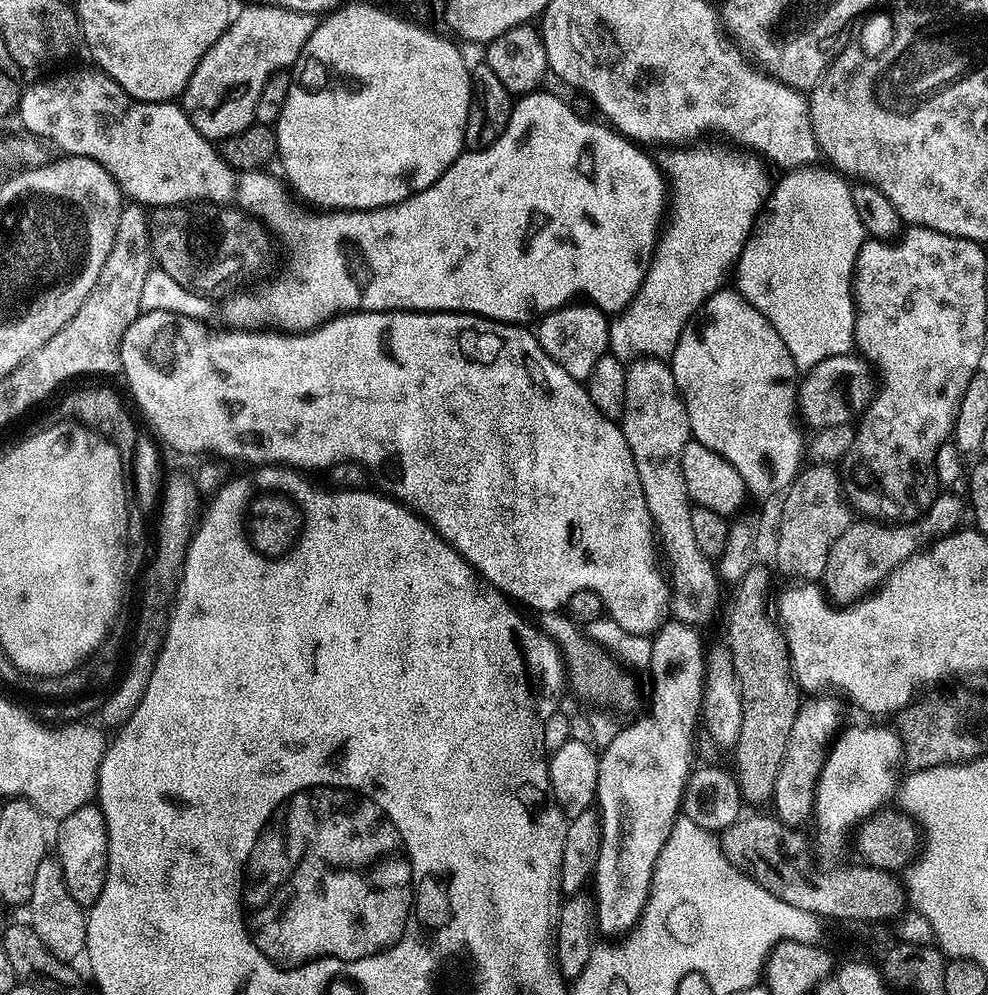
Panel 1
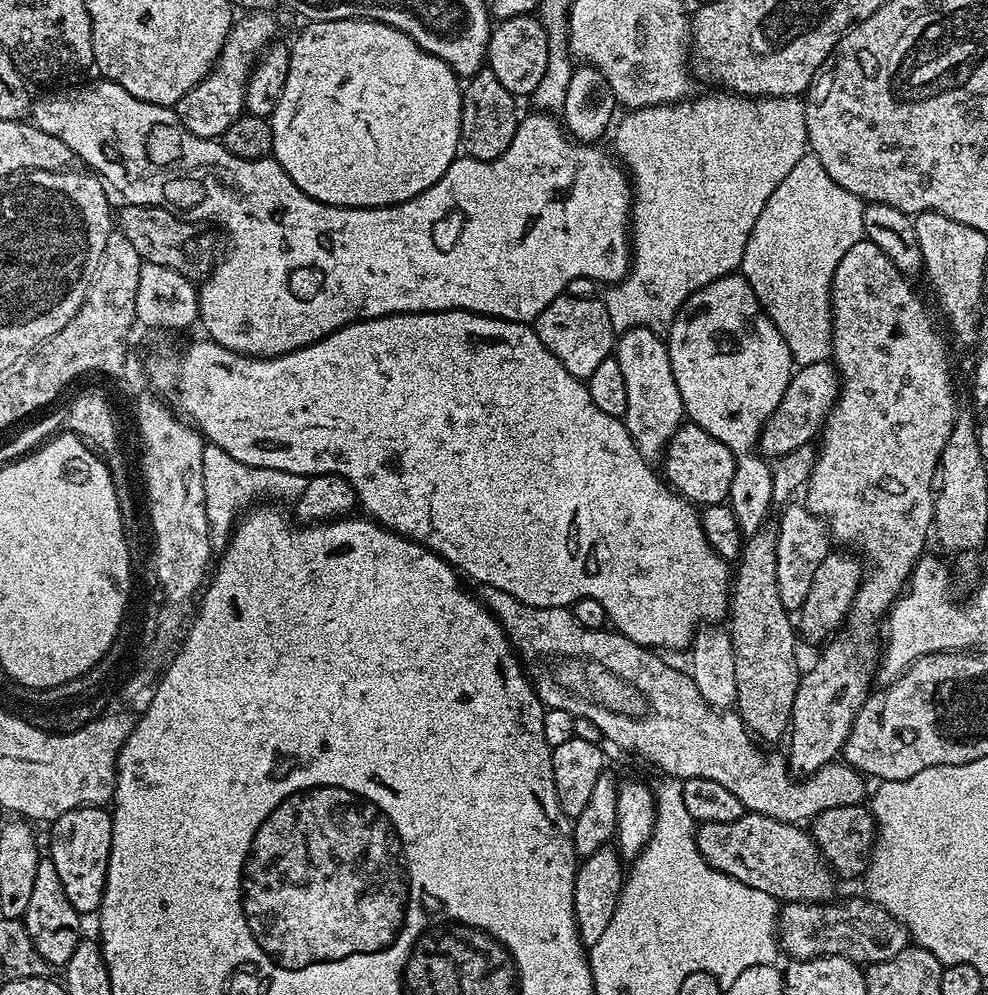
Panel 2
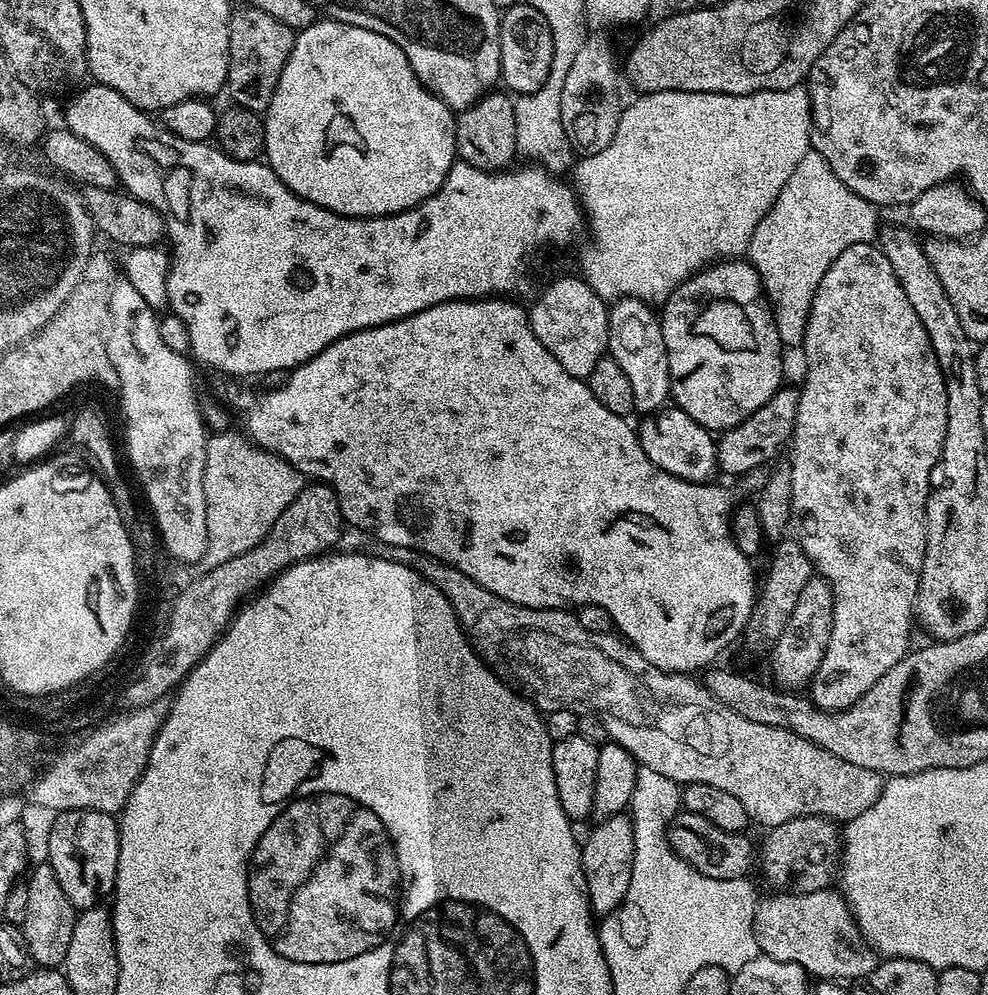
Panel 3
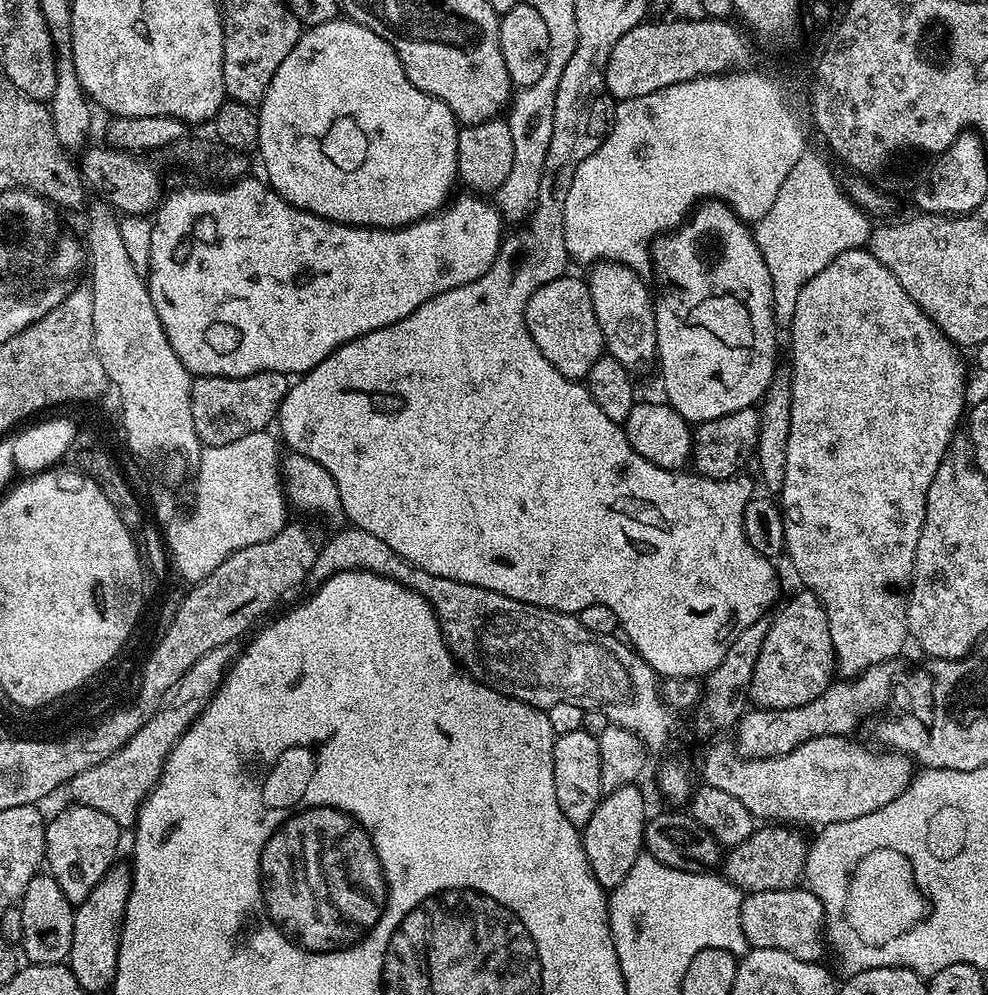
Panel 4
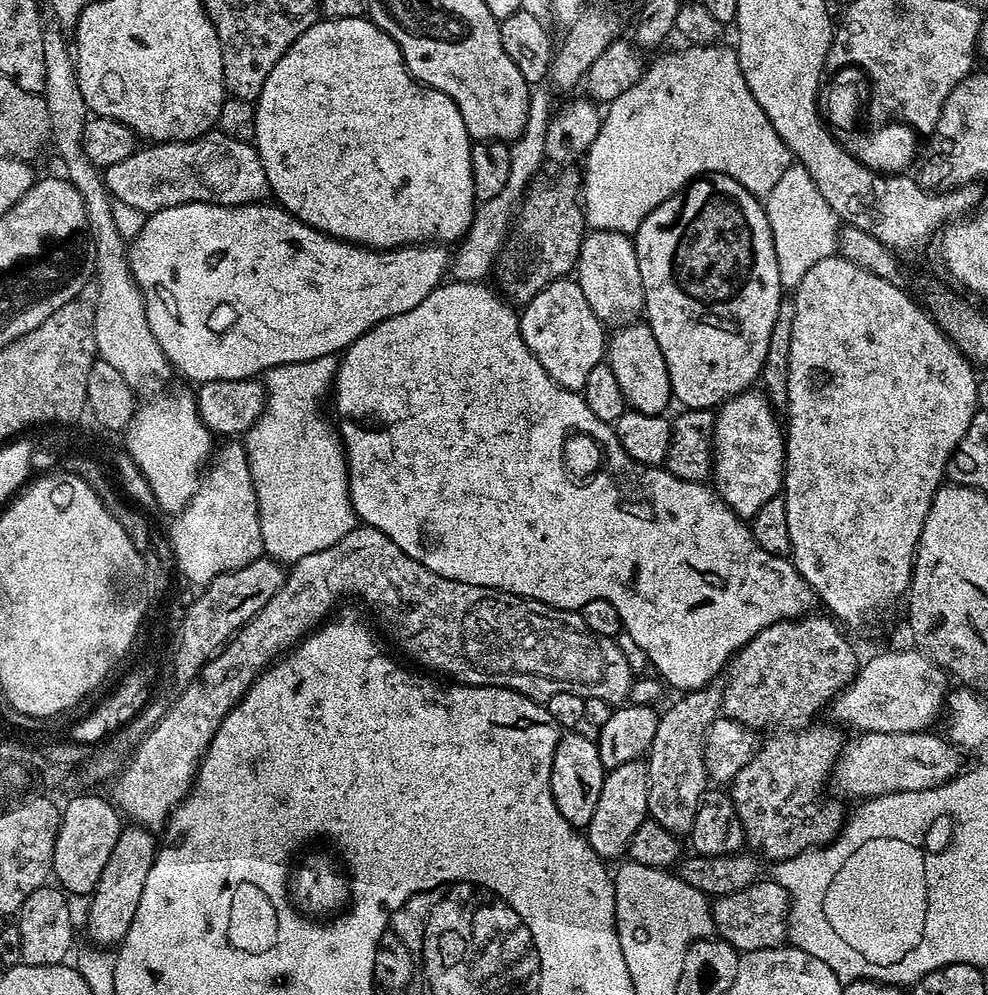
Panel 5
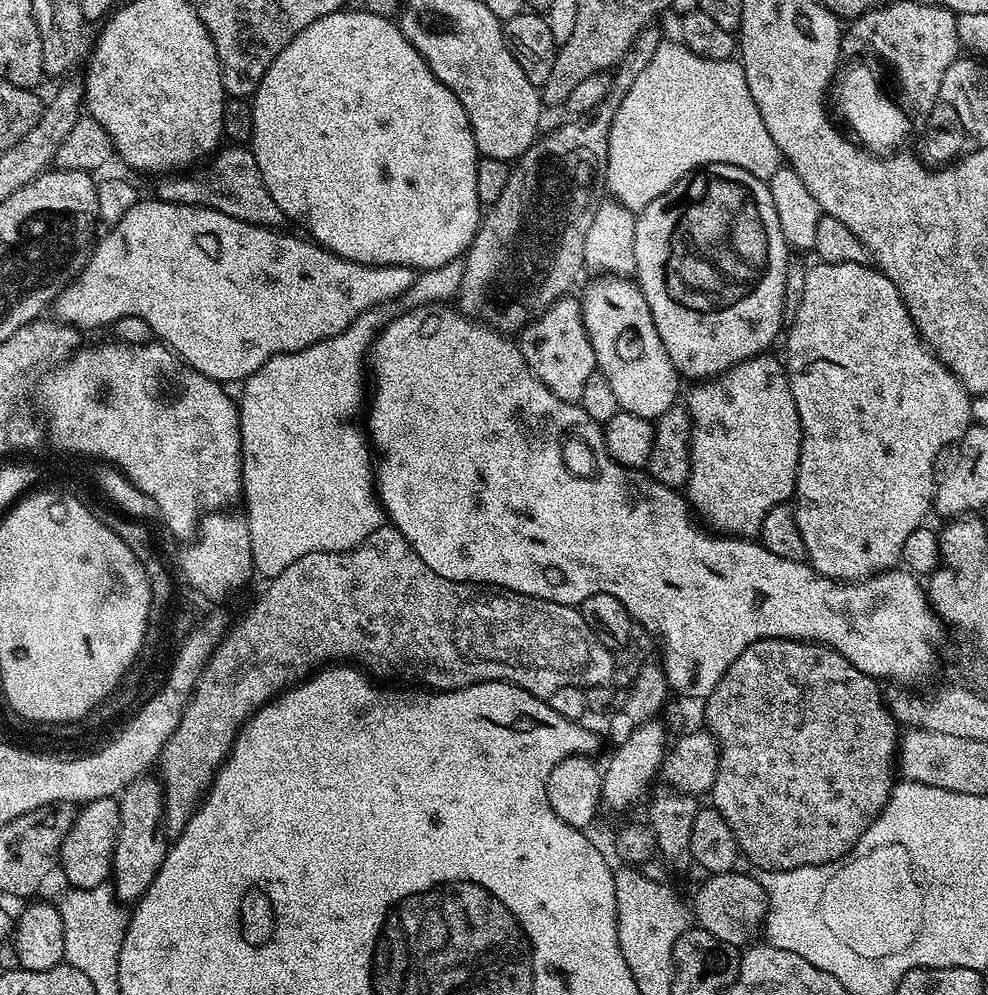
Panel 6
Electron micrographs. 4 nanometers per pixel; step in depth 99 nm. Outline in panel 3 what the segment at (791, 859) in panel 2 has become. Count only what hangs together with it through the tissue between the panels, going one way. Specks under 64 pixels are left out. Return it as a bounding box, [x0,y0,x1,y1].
[668,810,754,880]

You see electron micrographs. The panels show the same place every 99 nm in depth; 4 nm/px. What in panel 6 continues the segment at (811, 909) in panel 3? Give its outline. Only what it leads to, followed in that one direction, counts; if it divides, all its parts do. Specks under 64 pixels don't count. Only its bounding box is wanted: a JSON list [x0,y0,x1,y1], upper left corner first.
[690,871,768,946]

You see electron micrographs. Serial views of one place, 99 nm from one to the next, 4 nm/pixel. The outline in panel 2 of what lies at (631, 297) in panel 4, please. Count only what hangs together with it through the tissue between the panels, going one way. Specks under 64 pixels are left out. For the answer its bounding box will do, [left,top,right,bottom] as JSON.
[614,328,686,461]

